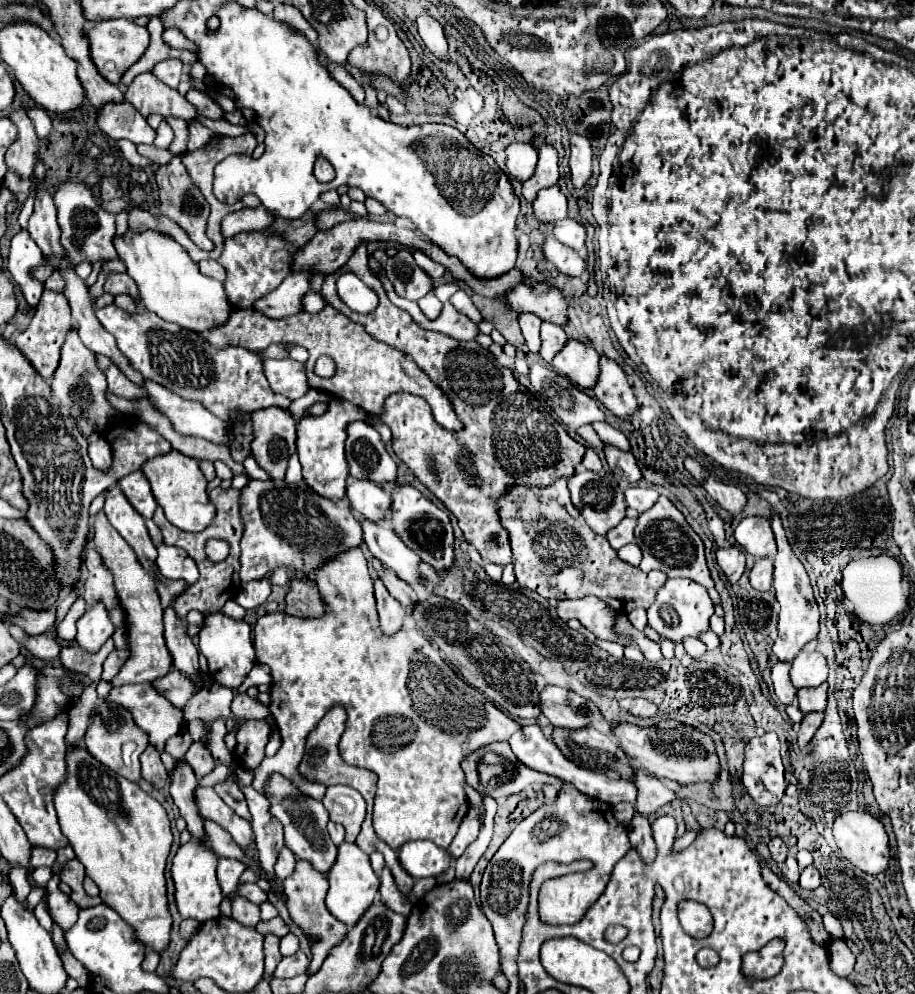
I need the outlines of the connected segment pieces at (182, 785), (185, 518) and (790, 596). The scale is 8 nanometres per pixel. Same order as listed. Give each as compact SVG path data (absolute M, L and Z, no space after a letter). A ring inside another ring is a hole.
M178 762L178 766L170 772L170 796L174 804L180 810L180 816L186 820L188 830L192 832L194 838L204 838L204 824L198 814L198 808L194 804L194 788L198 786L198 780L194 776L194 770L190 768L188 762Z
M172 450L164 456L156 456L156 458L148 460L144 464L142 472L148 478L148 482L152 486L152 494L156 498L158 506L162 506L164 516L176 528L180 528L184 532L202 532L214 520L216 508L208 498L208 488L206 488L208 480L204 478L202 470L198 468L198 462L194 458L188 458L188 456L180 454L178 450Z
M774 510L770 516L770 524L772 524L772 532L776 536L776 544L778 544L778 552L774 558L774 590L776 590L776 598L780 602L778 638L774 640L772 650L780 662L792 662L796 658L796 654L804 648L804 644L808 644L810 640L814 640L818 636L818 604L814 600L808 574L806 574L802 562L794 556L794 552L786 540L780 514Z

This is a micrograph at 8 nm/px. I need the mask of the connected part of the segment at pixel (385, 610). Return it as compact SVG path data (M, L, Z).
M380 578L374 580L374 594L378 602L378 614L380 614L380 624L386 634L394 634L400 630L402 620L404 620L404 608L396 598L392 598L386 590L386 586L380 582Z

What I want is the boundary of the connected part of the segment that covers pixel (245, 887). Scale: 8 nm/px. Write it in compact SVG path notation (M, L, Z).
M255 883L238 884L233 894L244 896L254 904L262 904L262 902L268 900L266 892L262 888L258 888L258 885Z

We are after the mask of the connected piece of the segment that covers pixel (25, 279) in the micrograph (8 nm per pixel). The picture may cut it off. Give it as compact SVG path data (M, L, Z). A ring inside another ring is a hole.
M30 188L30 195L26 202L22 205L17 221L21 226L20 232L12 238L12 246L10 246L10 254L8 254L8 272L12 274L12 278L16 280L16 284L22 288L26 302L34 308L40 302L42 290L44 286L34 280L30 276L32 268L38 266L42 262L42 254L40 248L36 246L36 242L30 238L28 231L28 221L33 212L35 199L35 188Z

